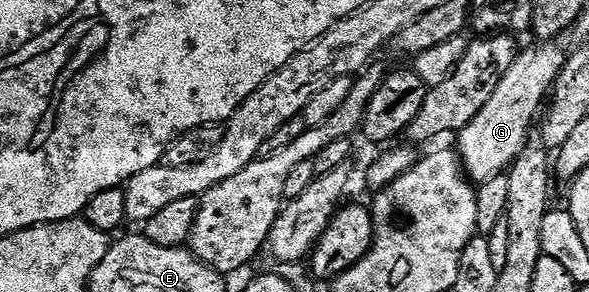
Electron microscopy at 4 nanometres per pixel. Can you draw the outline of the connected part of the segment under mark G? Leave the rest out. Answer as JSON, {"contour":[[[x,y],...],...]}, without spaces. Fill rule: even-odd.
{"contour":[[[542,40],[534,44],[538,46],[530,46],[527,50],[525,47],[519,52],[512,68],[508,68],[508,73],[504,75],[504,80],[500,80],[496,92],[492,92],[492,100],[488,100],[488,104],[476,112],[474,119],[458,131],[456,153],[462,160],[465,177],[471,183],[481,184],[492,180],[492,176],[507,173],[527,146],[530,125],[534,117],[535,122],[539,117],[568,57],[568,50],[560,43],[558,40]]]}

